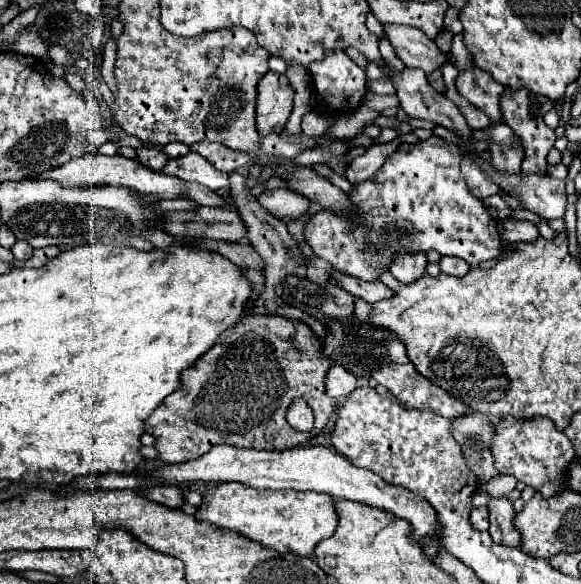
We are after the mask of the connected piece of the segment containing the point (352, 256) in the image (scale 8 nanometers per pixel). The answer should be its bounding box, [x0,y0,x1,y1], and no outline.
[305,135,501,281]

